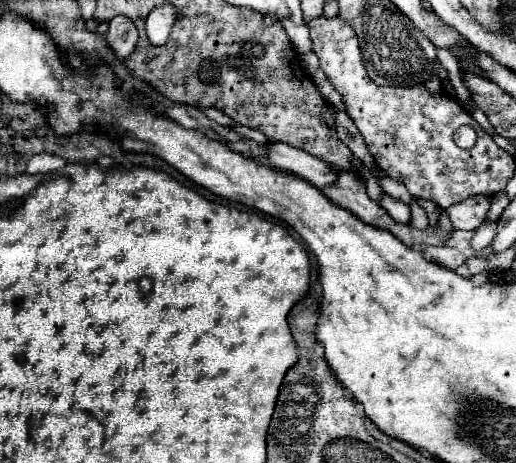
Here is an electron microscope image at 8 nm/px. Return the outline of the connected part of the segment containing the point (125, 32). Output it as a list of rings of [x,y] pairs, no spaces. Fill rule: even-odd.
[[[116,16],[110,20],[110,30],[106,38],[108,38],[108,46],[114,50],[118,58],[128,58],[136,48],[138,30],[134,22],[130,22],[130,18]]]

